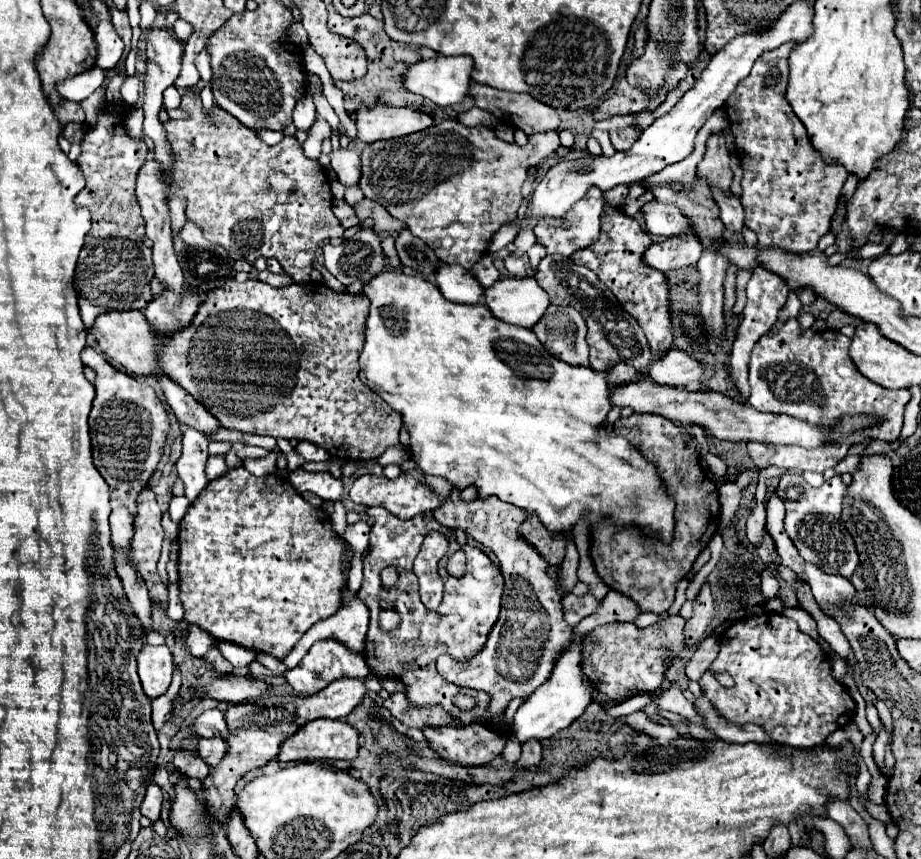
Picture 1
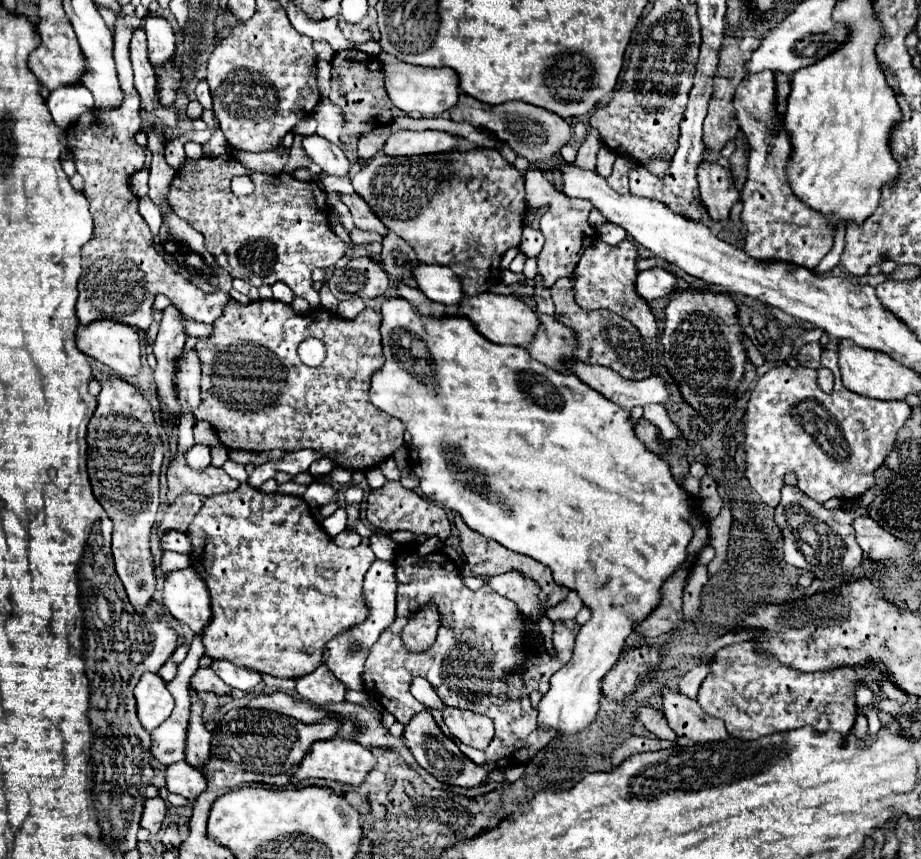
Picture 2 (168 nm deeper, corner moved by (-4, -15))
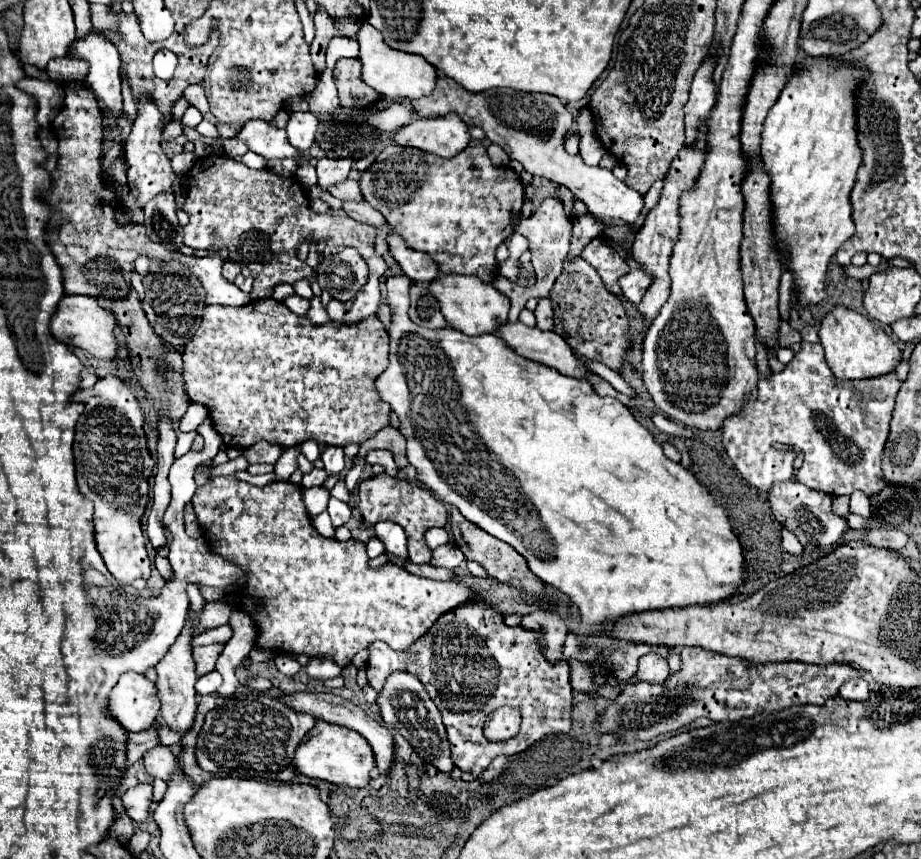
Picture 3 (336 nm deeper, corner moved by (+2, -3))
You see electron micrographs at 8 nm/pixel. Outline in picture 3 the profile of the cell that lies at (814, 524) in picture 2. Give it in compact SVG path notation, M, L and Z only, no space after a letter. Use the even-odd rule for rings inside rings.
M786 480L786 482L774 484L772 490L768 492L768 500L770 500L772 514L776 516L776 520L786 530L790 530L800 540L800 544L806 550L822 548L822 550L830 552L830 550L834 550L838 546L842 534L850 528L848 522L846 522L846 518L842 518L842 516L838 516L838 514L832 512L832 498L828 494L812 490L812 488L806 488L804 484L800 484L796 480L794 482ZM808 522L814 522L814 524L808 524Z

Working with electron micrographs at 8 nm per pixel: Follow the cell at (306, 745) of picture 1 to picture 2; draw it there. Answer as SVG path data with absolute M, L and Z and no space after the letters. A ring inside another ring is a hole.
M332 736L330 740L322 740L310 746L310 752L304 756L304 760L300 762L294 780L302 782L306 778L324 778L324 780L336 780L342 784L350 784L350 786L360 786L368 772L372 772L376 768L376 756L366 750L362 744L358 744L356 740L348 740L342 736Z

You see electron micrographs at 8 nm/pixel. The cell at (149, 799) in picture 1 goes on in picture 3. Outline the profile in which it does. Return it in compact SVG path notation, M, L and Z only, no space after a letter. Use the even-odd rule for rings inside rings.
M138 784L130 790L126 790L122 796L122 804L128 812L128 816L134 822L146 822L152 806L152 786L150 784Z

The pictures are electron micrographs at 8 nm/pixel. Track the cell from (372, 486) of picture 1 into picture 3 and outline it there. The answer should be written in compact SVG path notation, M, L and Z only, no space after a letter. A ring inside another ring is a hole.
M384 472L380 476L372 476L368 480L362 480L358 486L358 494L360 494L360 510L362 510L366 524L376 524L380 520L390 520L390 522L400 524L408 534L410 560L416 564L430 562L432 550L426 546L426 542L422 538L424 530L430 526L446 526L448 514L446 514L444 504L440 500L436 500L428 488L410 484L406 480L400 480L396 476L388 476Z

